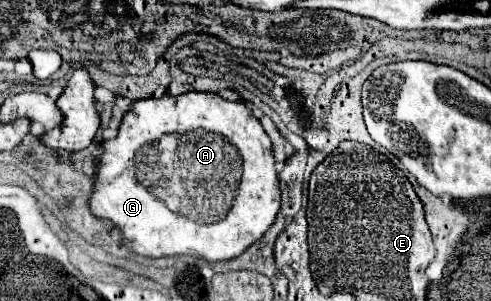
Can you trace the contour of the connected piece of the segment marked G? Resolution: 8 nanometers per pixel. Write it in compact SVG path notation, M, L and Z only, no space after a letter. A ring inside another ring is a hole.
M190 91L178 97L162 95L160 99L150 97L134 101L128 113L124 113L118 135L114 139L102 141L102 155L98 157L98 171L88 207L94 217L112 221L114 227L122 233L124 245L138 255L152 259L168 255L192 255L210 263L234 259L270 229L280 209L280 185L272 157L272 143L260 121L242 101L226 101L216 93ZM196 129L204 129L204 133L220 133L220 137L224 137L224 141L232 141L232 149L240 153L240 193L236 193L236 201L232 201L232 209L228 209L224 221L192 221L192 217L184 217L184 213L176 213L176 209L168 209L164 201L156 201L156 197L152 197L152 193L140 185L140 181L144 181L144 173L148 173L148 165L152 165L152 161L144 161L144 145L152 145L152 141L156 141L156 137L164 137L164 133L196 133Z

